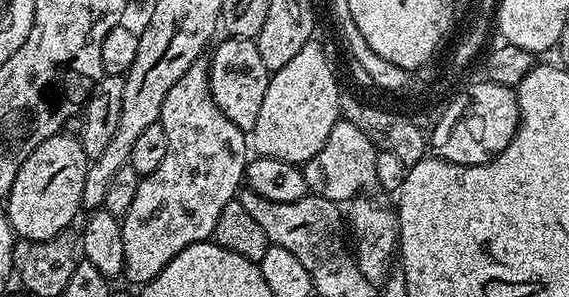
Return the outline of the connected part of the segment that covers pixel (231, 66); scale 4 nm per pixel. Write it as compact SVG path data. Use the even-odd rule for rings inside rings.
M224 36L222 40L219 46L216 44L210 50L211 57L209 53L209 81L213 101L217 103L217 107L221 107L230 121L237 123L239 129L250 131L257 123L257 115L261 112L261 102L265 100L271 74L267 72L254 40L228 36Z

